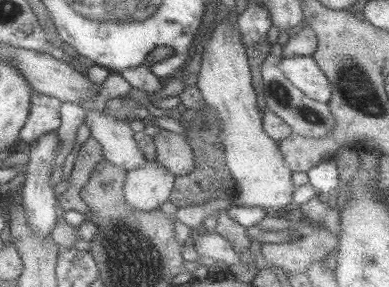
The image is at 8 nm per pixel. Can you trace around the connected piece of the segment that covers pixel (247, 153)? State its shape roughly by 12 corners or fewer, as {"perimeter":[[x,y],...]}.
{"perimeter":[[225,19],[198,75],[220,111],[237,204],[289,213],[293,171],[262,123],[249,48]]}

